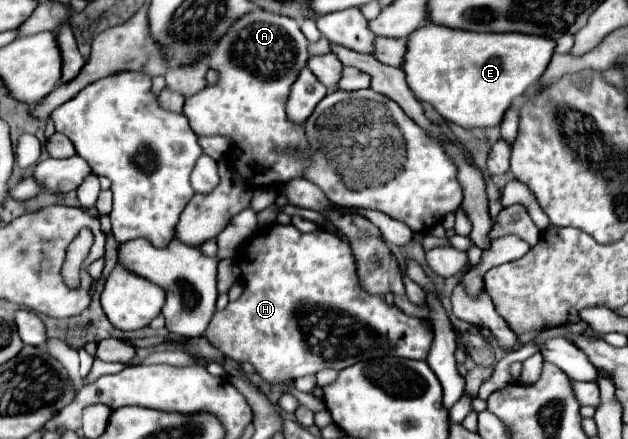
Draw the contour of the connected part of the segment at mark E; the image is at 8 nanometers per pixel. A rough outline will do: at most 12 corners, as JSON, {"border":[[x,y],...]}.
{"border":[[427,23],[407,37],[415,99],[495,127],[555,41]]}

